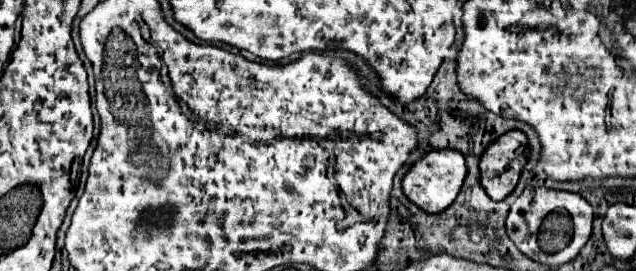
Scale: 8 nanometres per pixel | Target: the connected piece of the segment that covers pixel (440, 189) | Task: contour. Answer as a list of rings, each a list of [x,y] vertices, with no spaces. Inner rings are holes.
[[[433,150],[429,154],[425,154],[425,158],[415,162],[411,166],[411,170],[405,174],[403,192],[421,210],[443,212],[457,198],[457,194],[463,186],[465,174],[467,174],[467,166],[465,166],[465,156],[461,152],[457,152],[457,150]]]

